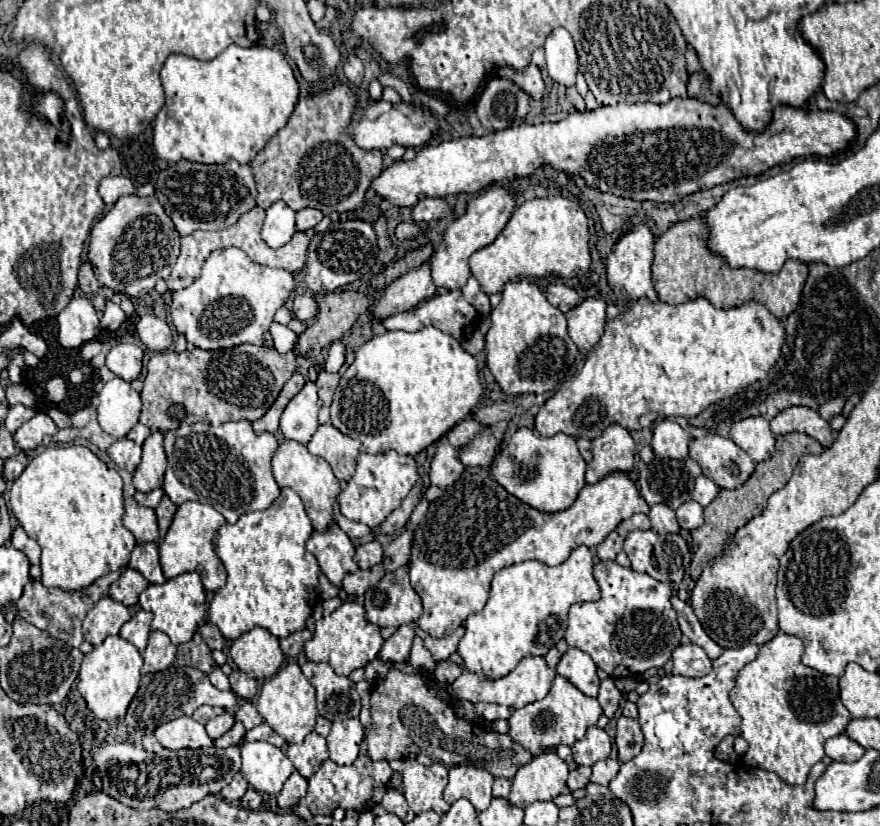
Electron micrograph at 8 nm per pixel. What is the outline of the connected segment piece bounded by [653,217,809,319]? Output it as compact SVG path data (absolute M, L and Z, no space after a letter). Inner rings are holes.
M687 219L669 227L655 241L655 261L653 261L653 283L661 301L679 305L697 295L705 295L715 307L729 309L745 301L761 301L775 317L787 319L797 309L809 267L803 261L785 261L779 273L761 273L755 269L733 269L727 261L715 253L709 243L709 227L705 219Z

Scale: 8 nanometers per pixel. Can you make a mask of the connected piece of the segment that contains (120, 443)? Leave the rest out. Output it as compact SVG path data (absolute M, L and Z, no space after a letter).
M123 437L123 439L117 439L109 449L107 449L107 455L125 471L133 473L141 461L141 447L137 443L133 443L131 439Z

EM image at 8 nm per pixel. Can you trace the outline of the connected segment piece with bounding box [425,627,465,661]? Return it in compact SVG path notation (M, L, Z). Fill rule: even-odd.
M457 627L457 629L455 629L451 635L447 635L447 637L441 637L441 639L437 639L437 637L427 637L427 639L425 639L425 647L431 651L431 655L433 655L437 661L445 661L451 653L457 651L457 645L459 645L463 633L465 633L465 629L463 629L463 627Z

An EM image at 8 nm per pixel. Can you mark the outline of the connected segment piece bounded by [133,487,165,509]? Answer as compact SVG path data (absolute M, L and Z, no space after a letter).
M159 487L159 489L153 489L153 491L149 491L149 493L135 493L133 497L135 497L135 501L139 503L139 505L145 505L145 507L157 507L159 505L159 501L161 501L161 497L163 497L165 493L163 493L163 489Z

